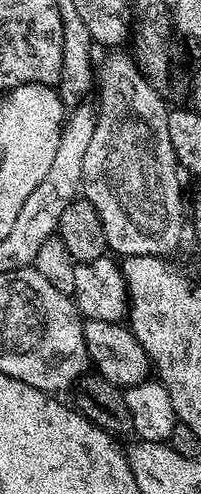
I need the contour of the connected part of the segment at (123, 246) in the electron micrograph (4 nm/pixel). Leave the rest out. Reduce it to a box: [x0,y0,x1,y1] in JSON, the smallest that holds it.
[82,52,182,256]

